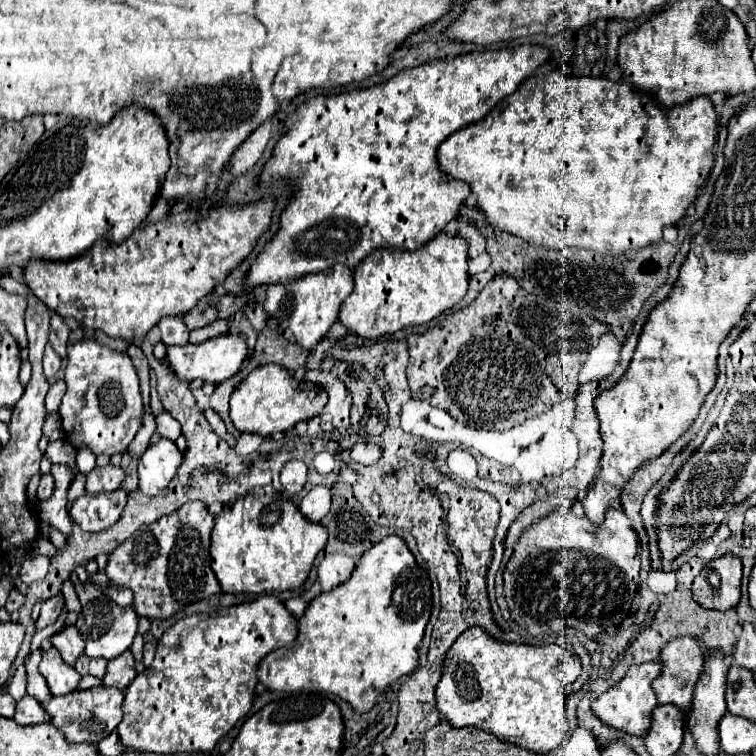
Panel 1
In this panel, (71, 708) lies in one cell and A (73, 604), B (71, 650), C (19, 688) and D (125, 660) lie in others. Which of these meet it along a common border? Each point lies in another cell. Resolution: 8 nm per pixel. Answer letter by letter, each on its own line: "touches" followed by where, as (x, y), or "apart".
A: apart
B: apart
C: apart
D: touches (112, 687)

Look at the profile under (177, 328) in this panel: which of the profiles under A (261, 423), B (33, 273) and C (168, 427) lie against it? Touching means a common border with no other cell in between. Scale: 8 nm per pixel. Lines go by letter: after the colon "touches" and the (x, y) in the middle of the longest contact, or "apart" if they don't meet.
A: apart
B: touches (170, 315)
C: apart

